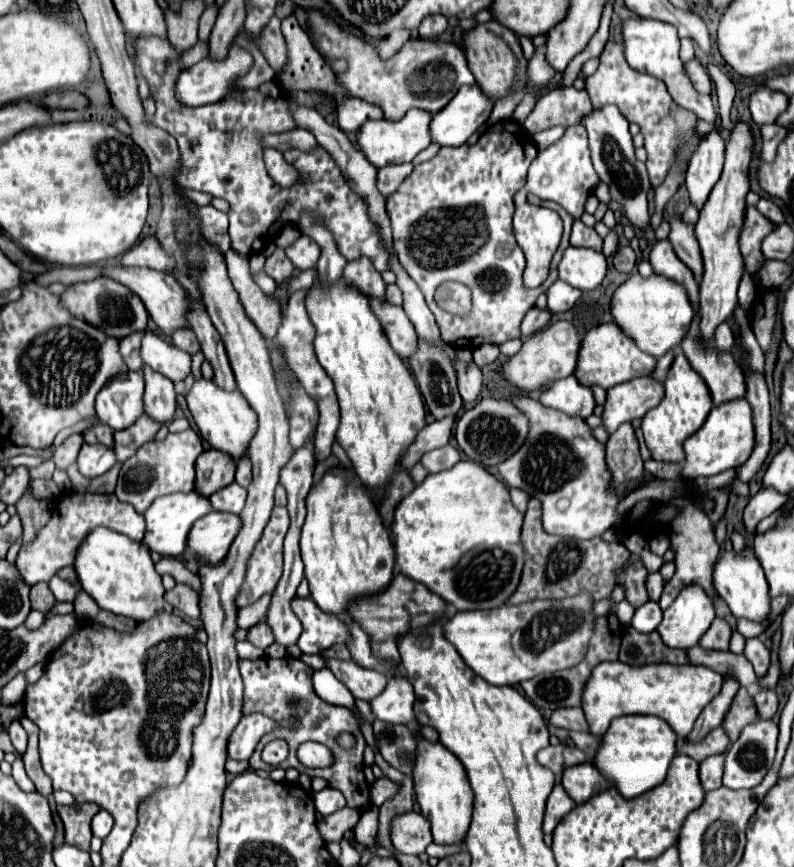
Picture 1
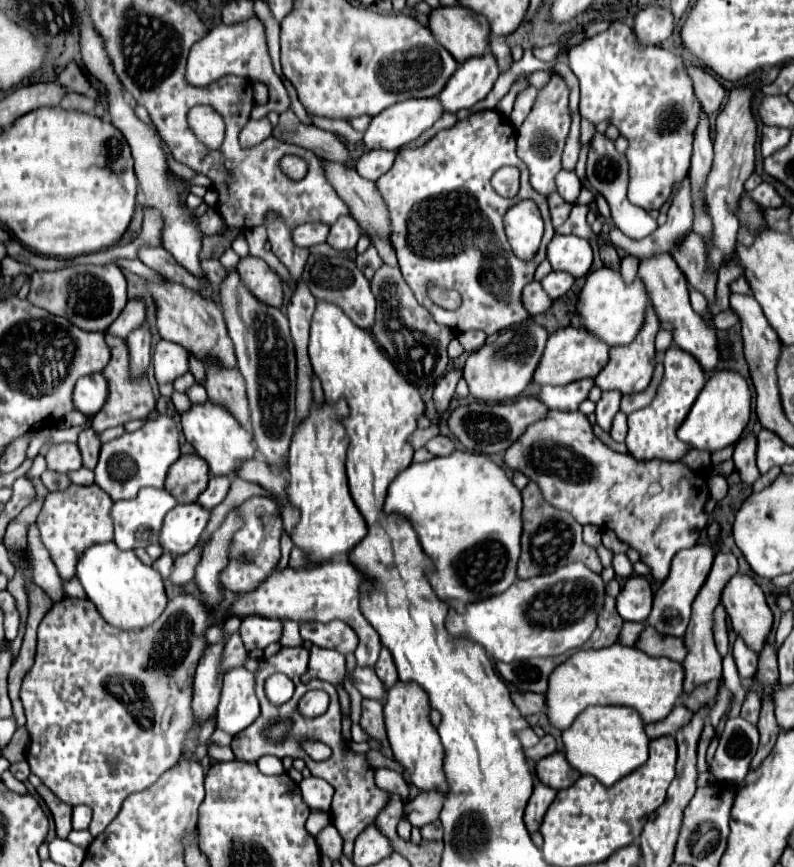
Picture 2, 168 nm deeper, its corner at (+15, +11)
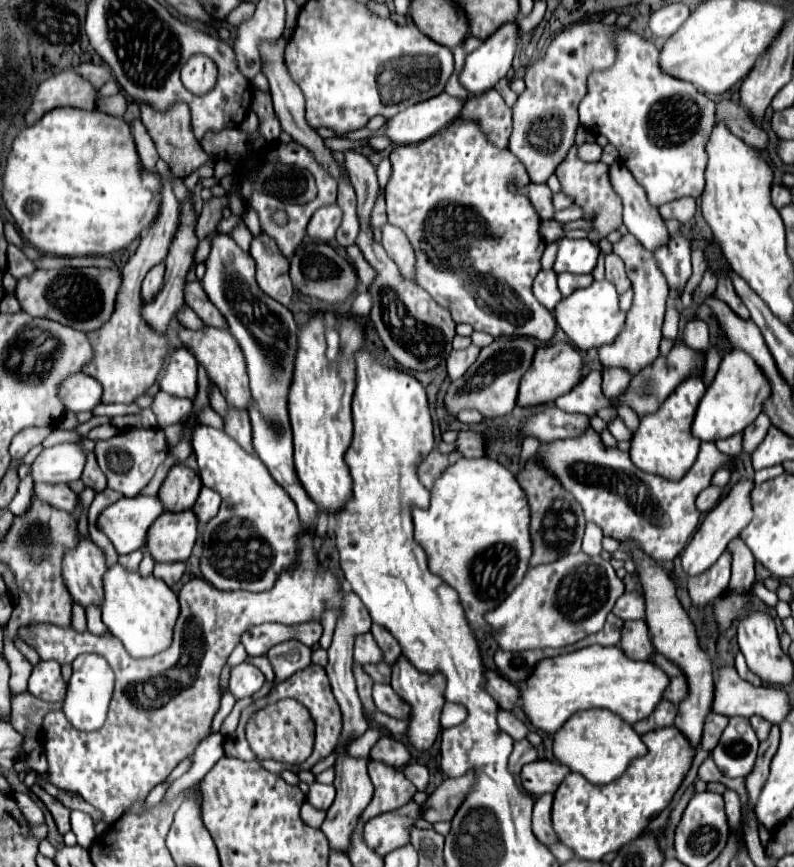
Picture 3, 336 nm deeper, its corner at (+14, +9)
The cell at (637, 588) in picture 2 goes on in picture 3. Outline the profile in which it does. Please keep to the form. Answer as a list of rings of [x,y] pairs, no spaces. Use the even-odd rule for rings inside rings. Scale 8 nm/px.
[[[625,591],[615,607],[613,613],[617,617],[621,617],[623,621],[631,621],[631,619],[645,619],[645,597],[641,591]]]

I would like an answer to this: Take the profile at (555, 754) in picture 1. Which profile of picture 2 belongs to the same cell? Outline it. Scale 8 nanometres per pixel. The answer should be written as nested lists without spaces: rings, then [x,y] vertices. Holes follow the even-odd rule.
[[[526,727],[526,729],[518,731],[516,735],[518,735],[518,739],[520,739],[522,747],[532,747],[532,745],[536,745],[536,743],[538,743],[538,735],[532,731],[532,727]]]

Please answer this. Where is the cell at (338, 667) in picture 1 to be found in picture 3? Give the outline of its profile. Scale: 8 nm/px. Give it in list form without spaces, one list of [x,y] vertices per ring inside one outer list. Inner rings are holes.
[[[375,683],[373,685],[373,699],[375,699],[375,705],[379,711],[383,711],[395,719],[407,719],[407,715],[409,715],[407,703],[403,703],[389,685]]]

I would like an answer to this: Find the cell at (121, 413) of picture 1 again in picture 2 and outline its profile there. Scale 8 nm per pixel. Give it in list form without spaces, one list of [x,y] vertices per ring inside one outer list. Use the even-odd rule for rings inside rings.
[[[94,373],[88,377],[80,377],[72,393],[72,403],[86,417],[94,417],[102,409],[106,397],[108,397],[108,385],[102,373]]]

